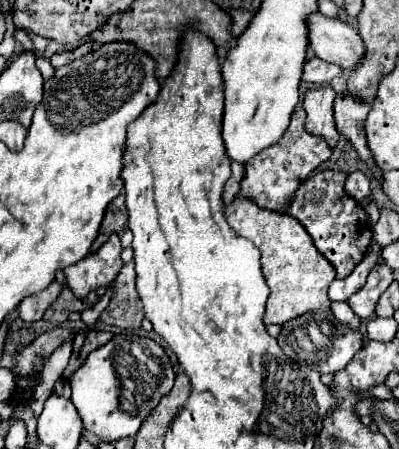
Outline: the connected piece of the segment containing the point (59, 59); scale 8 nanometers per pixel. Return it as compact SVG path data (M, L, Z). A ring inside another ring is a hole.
M84 44L84 46L76 48L76 50L66 50L66 52L56 52L56 54L54 54L52 58L50 58L50 62L52 62L52 66L54 66L54 68L60 68L60 66L64 66L64 64L72 62L74 58L78 58L78 56L86 54L88 50L92 50L92 46L90 46L90 44Z

